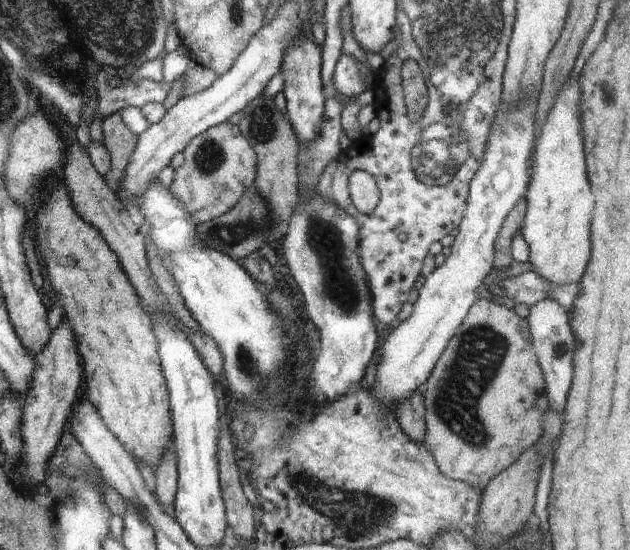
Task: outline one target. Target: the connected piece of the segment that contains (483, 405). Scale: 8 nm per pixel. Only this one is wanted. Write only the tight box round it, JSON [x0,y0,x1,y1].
[422,297,549,490]

